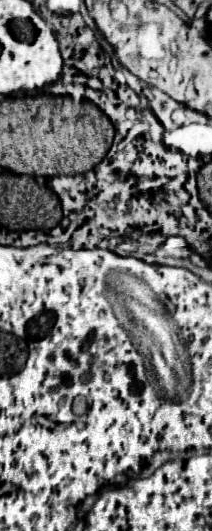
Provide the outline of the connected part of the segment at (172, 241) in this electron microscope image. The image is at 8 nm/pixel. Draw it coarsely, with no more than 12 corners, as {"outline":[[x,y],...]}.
{"outline":[[180,234],[166,236],[158,246],[164,256],[196,256]]}

